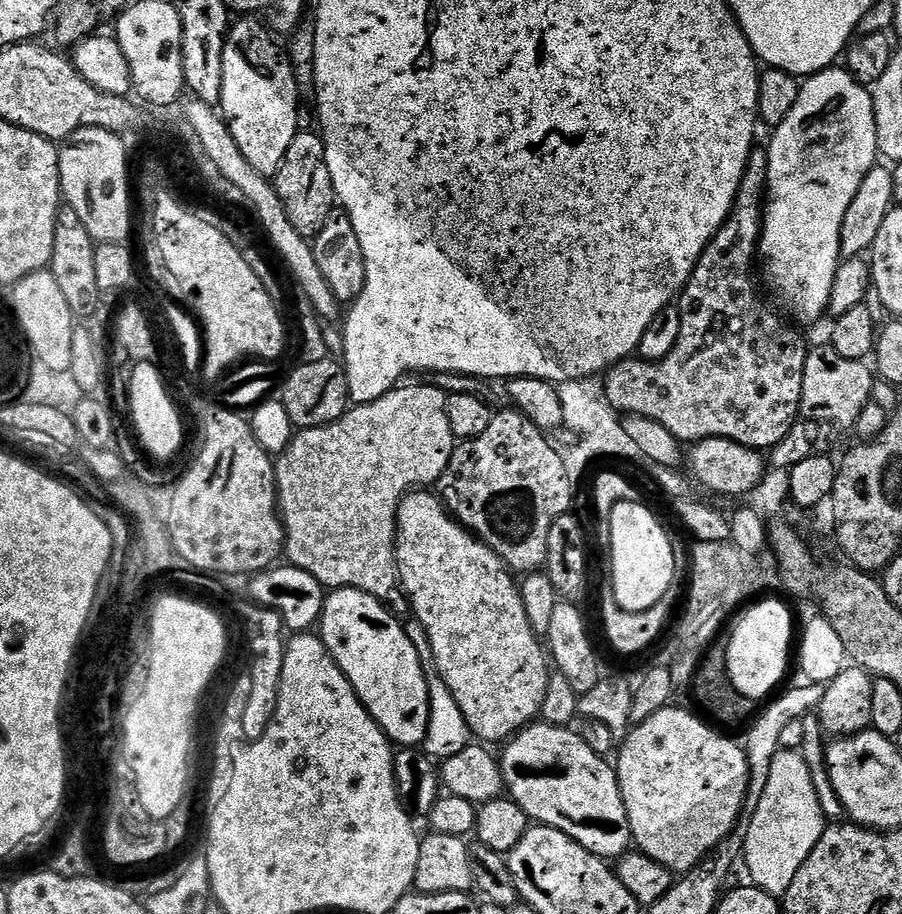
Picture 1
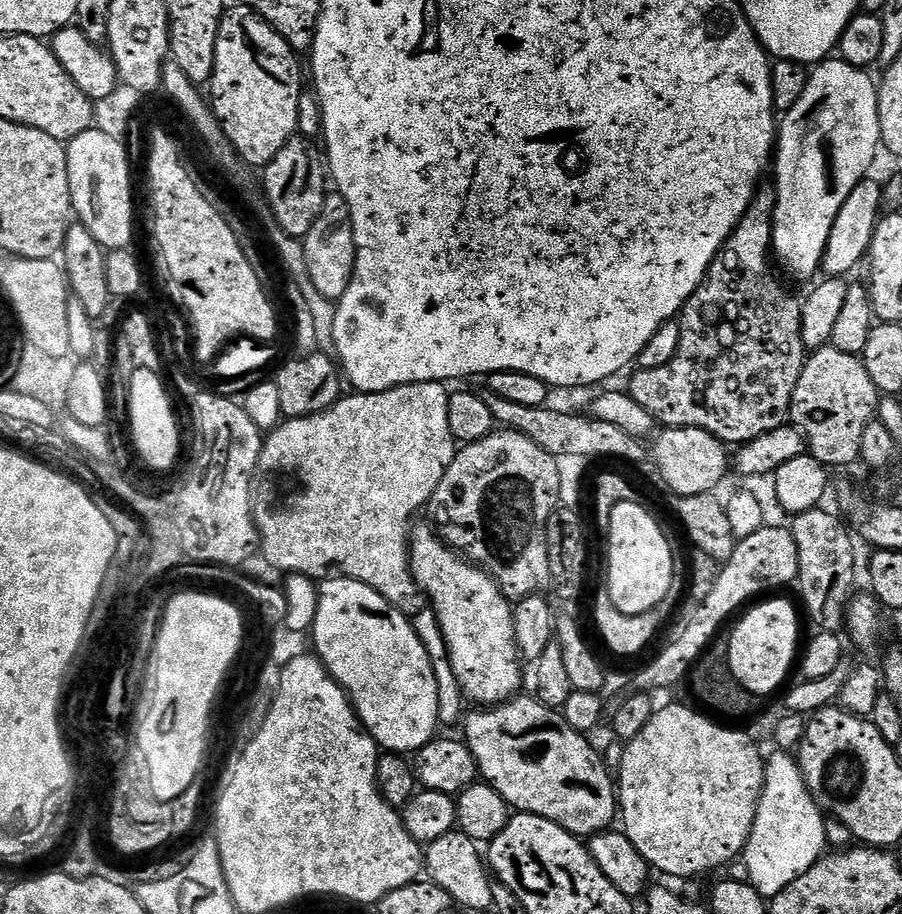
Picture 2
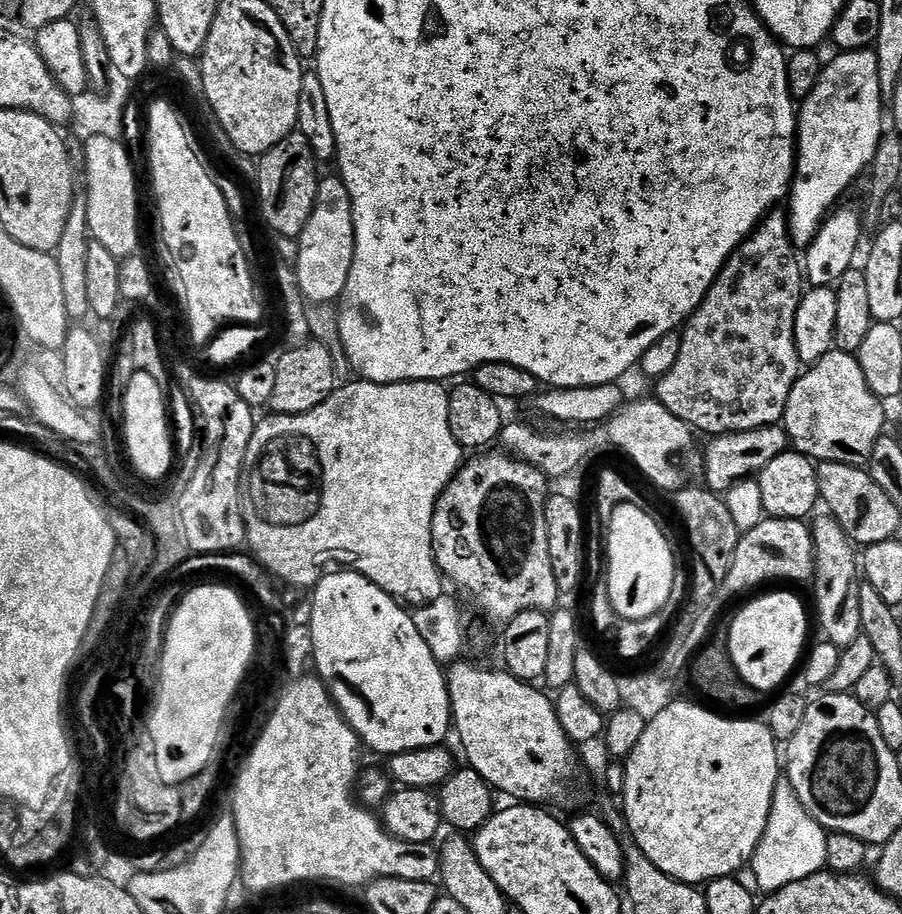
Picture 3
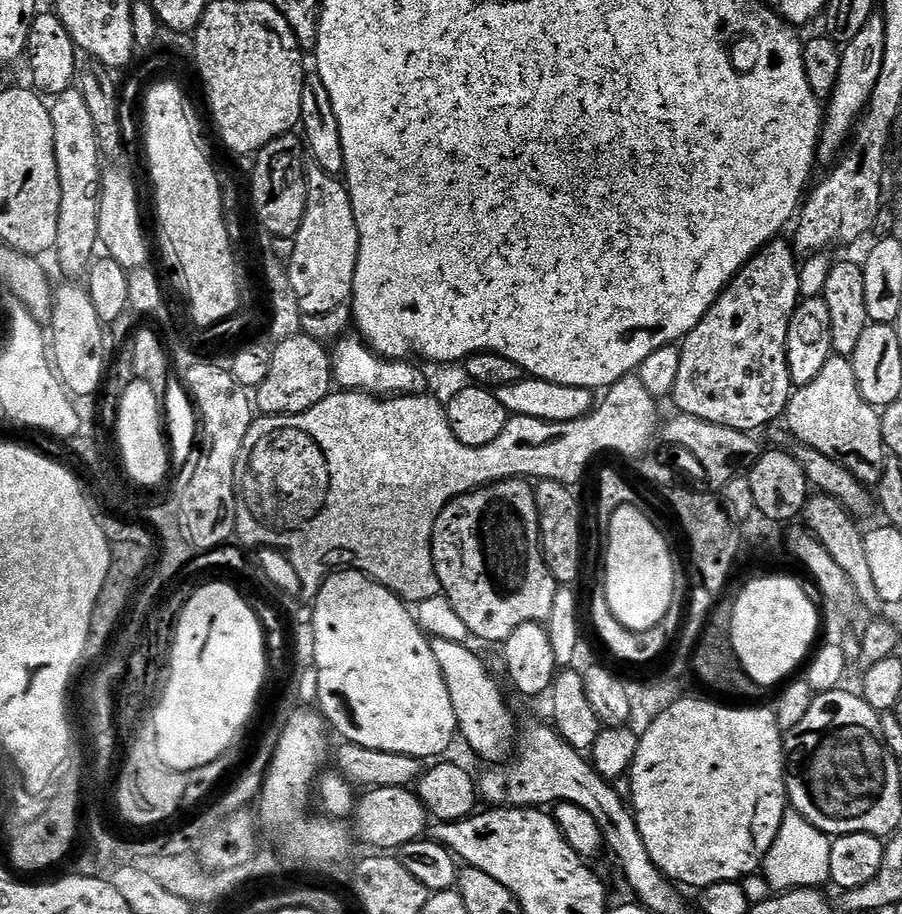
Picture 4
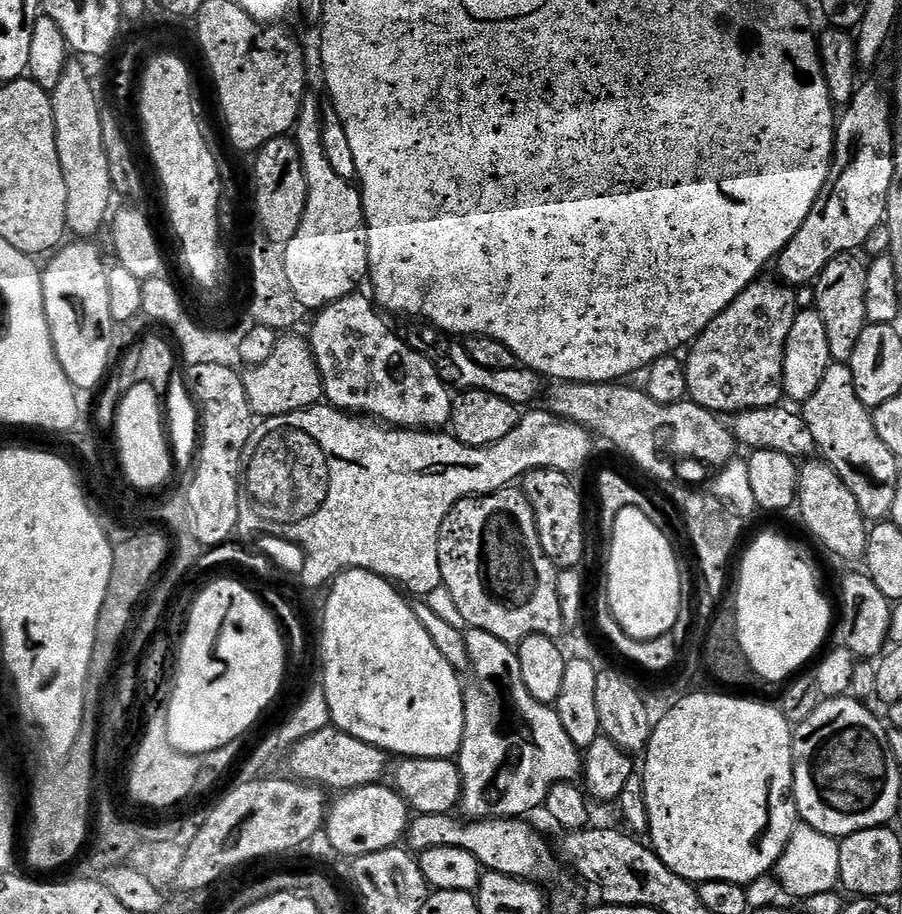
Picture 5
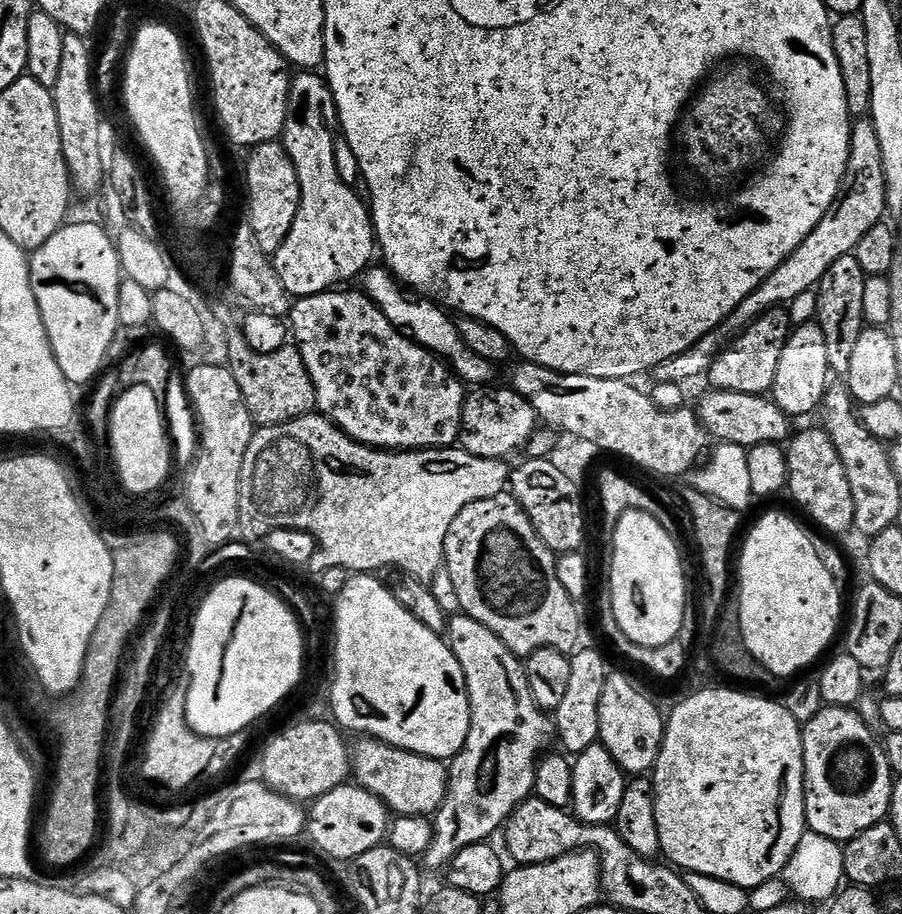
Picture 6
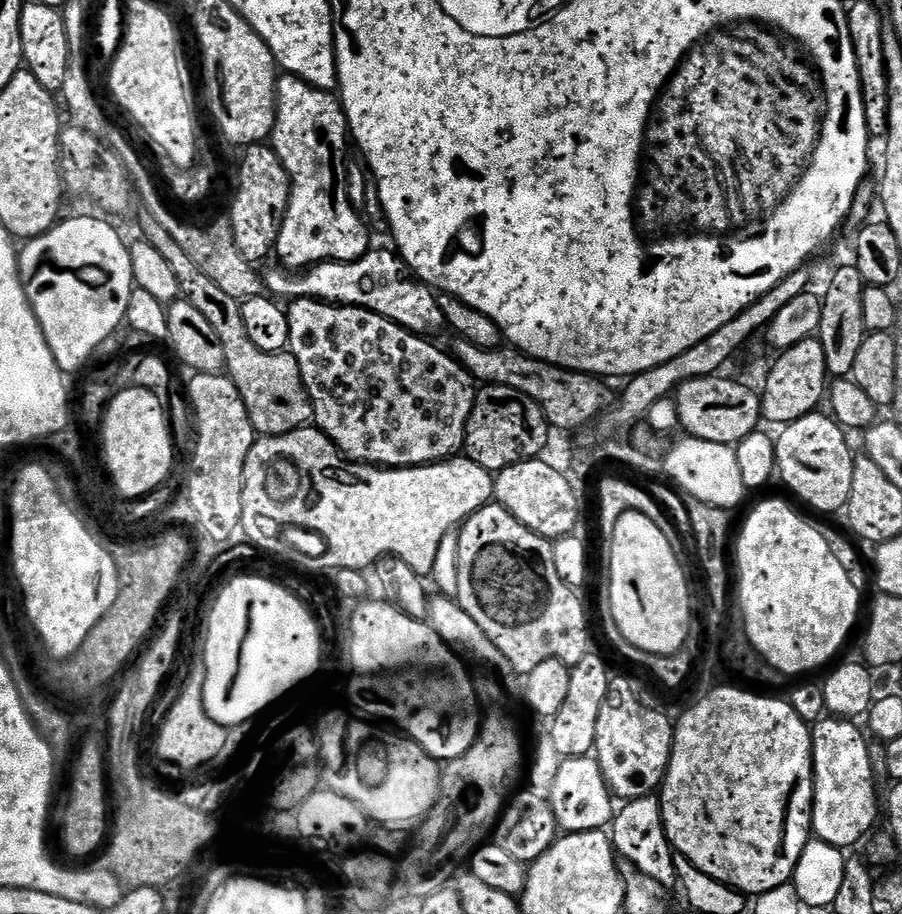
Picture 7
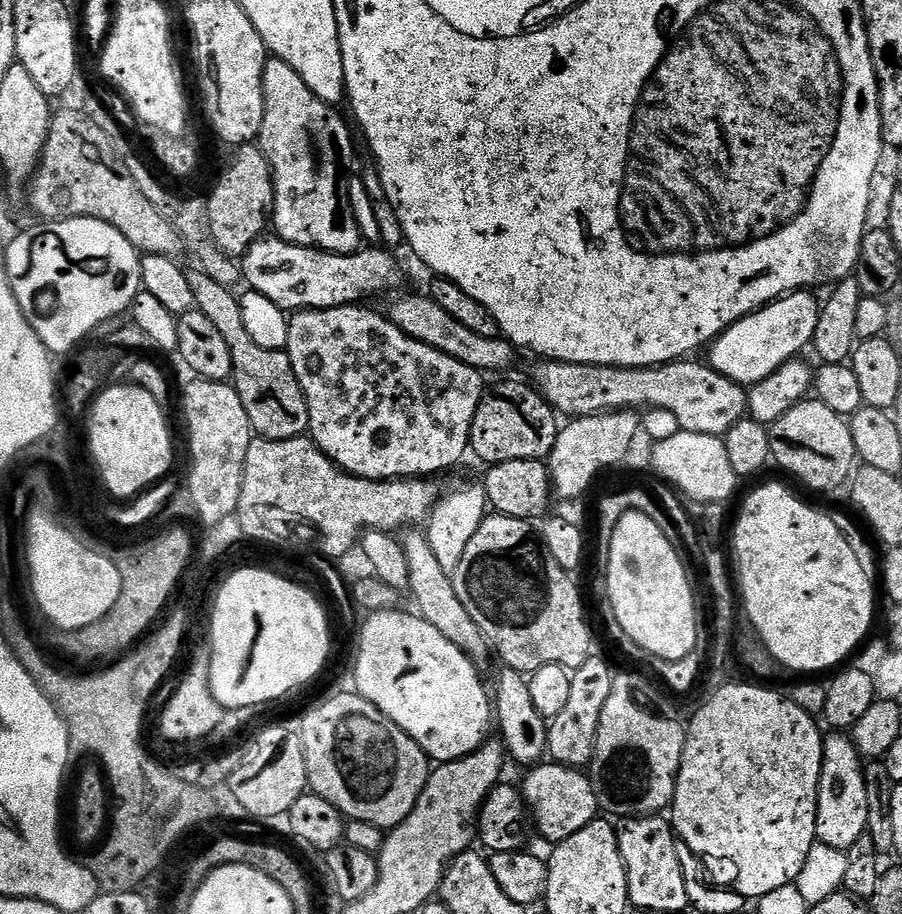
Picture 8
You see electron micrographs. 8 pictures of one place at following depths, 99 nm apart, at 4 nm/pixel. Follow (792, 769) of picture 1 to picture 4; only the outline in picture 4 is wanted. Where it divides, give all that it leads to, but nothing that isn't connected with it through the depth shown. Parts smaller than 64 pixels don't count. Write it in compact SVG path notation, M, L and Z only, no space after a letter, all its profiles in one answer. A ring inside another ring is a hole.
M789 811L778 830L778 838L774 838L774 846L770 846L766 854L762 875L777 893L790 892L793 888L820 888L824 883L827 885L830 880L831 844L827 832L815 828L799 812Z

